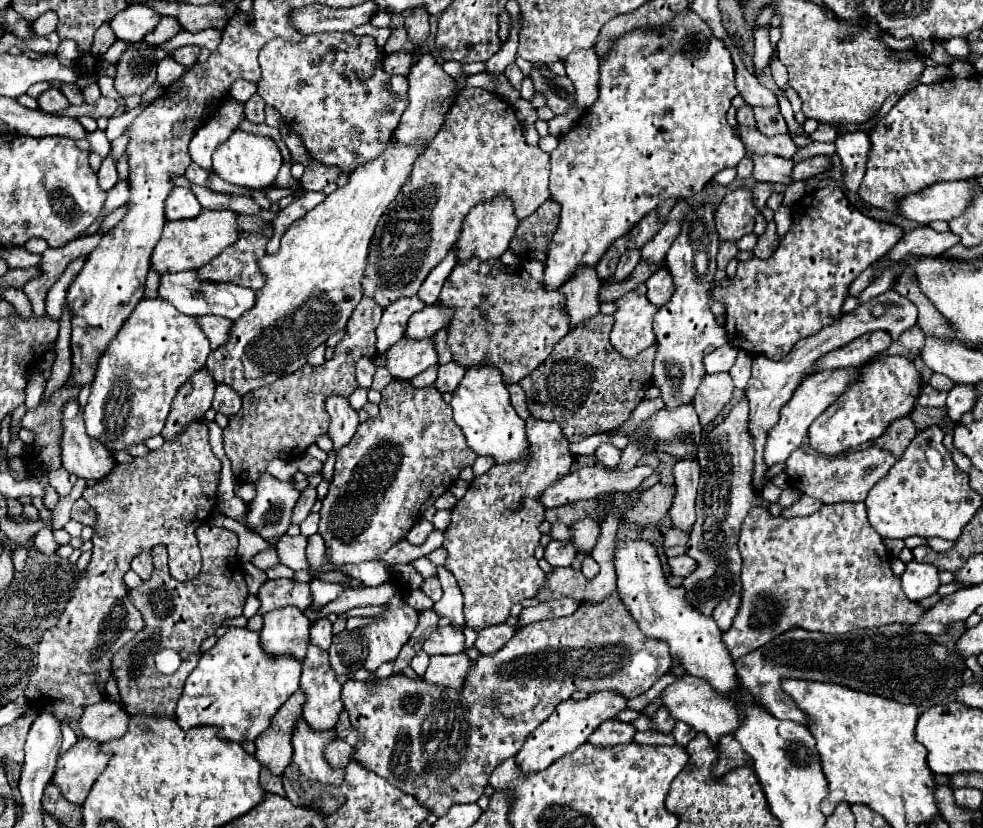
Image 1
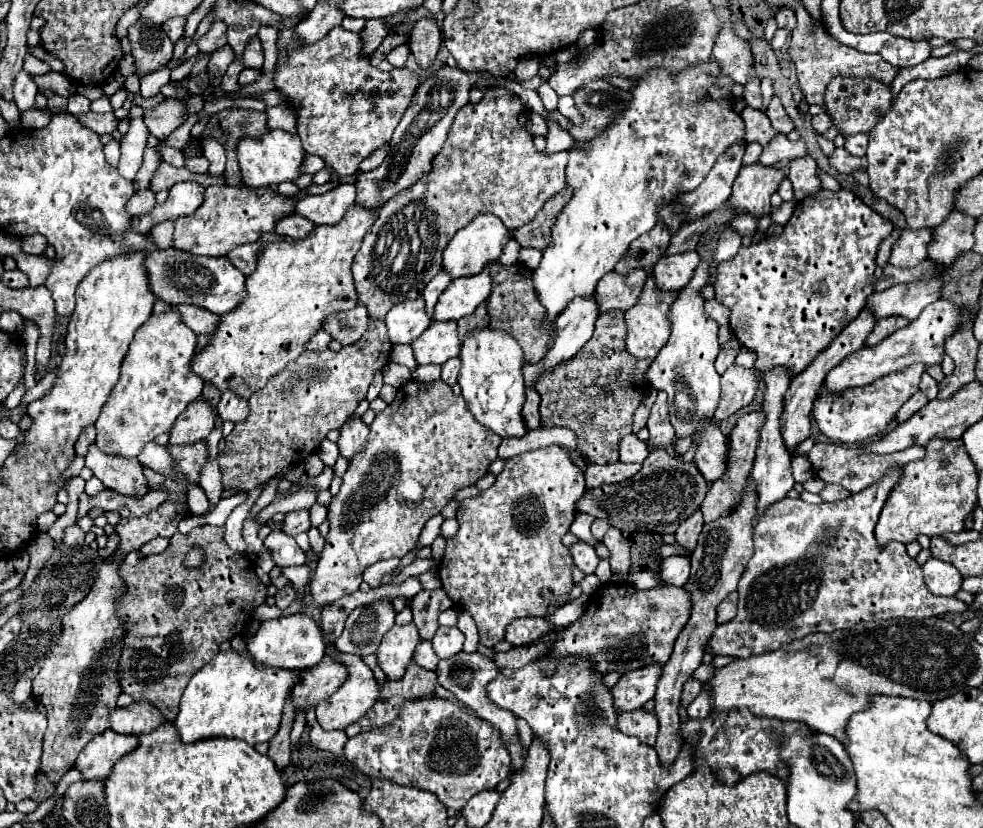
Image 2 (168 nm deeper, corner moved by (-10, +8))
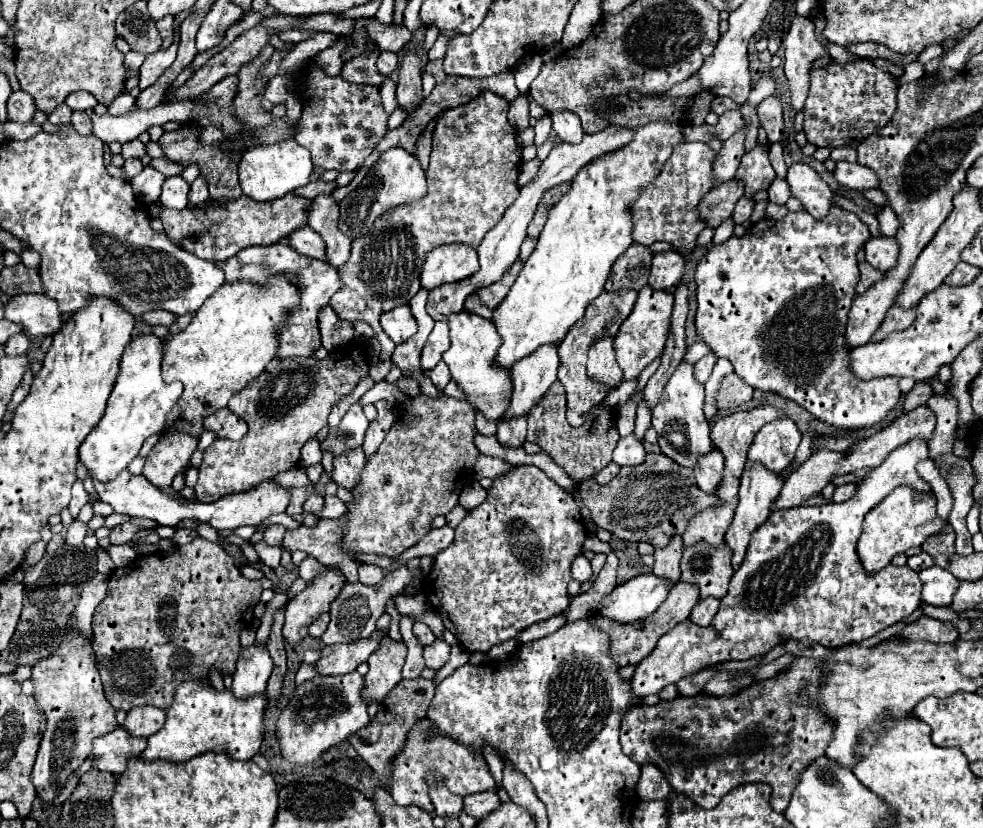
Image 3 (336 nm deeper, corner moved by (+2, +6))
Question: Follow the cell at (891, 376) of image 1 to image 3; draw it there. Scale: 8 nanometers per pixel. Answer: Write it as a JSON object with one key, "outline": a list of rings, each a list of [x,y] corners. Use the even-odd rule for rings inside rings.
{"outline":[[[832,208],[830,214],[824,220],[814,220],[806,210],[802,212],[788,212],[782,220],[770,220],[770,218],[762,218],[758,222],[754,222],[744,236],[732,236],[730,240],[726,240],[724,244],[714,244],[698,262],[696,268],[696,284],[698,284],[698,310],[696,310],[696,332],[702,338],[702,342],[706,342],[712,350],[712,354],[716,358],[728,358],[734,366],[734,372],[738,378],[742,378],[744,382],[748,382],[752,388],[762,390],[762,392],[774,392],[780,394],[784,398],[790,398],[794,402],[798,402],[800,406],[804,406],[810,414],[814,414],[818,420],[828,422],[836,428],[864,428],[864,426],[874,426],[880,424],[886,414],[896,406],[898,398],[900,398],[900,388],[898,388],[898,378],[892,376],[884,376],[884,378],[876,378],[872,382],[860,380],[858,376],[852,376],[852,370],[848,368],[848,344],[846,344],[846,320],[848,320],[848,312],[850,312],[850,304],[856,296],[854,288],[856,282],[860,278],[858,272],[858,262],[856,262],[856,254],[858,250],[864,246],[864,242],[870,238],[868,226],[852,212],[844,210],[844,208]]]}

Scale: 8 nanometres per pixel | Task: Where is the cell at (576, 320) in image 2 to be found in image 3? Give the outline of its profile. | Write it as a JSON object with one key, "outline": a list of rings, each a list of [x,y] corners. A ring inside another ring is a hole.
{"outline":[[[540,346],[532,356],[518,360],[512,370],[510,370],[510,378],[512,378],[512,396],[510,396],[510,406],[504,412],[504,418],[500,420],[508,420],[508,418],[520,418],[526,416],[532,408],[536,408],[536,404],[544,398],[544,394],[548,392],[548,388],[556,382],[556,370],[558,370],[558,356],[556,356],[556,346]]]}

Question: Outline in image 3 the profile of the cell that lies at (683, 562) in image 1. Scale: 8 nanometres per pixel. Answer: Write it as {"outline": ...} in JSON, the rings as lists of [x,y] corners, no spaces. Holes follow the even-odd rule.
{"outline":[[[642,574],[616,586],[606,598],[602,598],[598,614],[620,624],[640,622],[656,612],[668,592],[668,580],[654,574]]]}

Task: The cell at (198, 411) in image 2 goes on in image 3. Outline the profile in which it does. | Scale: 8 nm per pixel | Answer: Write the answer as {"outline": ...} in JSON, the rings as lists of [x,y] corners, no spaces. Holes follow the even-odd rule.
{"outline":[[[166,434],[146,456],[142,476],[148,478],[158,488],[168,488],[178,472],[182,472],[192,452],[196,450],[198,440],[186,434]]]}

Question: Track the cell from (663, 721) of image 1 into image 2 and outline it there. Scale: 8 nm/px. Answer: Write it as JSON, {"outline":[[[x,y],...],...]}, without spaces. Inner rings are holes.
{"outline":[[[688,680],[686,684],[684,684],[684,690],[682,690],[682,700],[680,700],[680,704],[686,708],[698,694],[700,694],[700,690],[702,690],[702,682],[698,682],[698,680]]]}

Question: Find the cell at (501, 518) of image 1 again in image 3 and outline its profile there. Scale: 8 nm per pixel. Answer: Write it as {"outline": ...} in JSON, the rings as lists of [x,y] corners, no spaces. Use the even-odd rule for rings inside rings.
{"outline":[[[518,466],[504,478],[494,480],[486,502],[470,510],[456,526],[454,542],[434,558],[434,566],[424,578],[424,596],[466,652],[486,654],[492,646],[516,638],[524,628],[562,614],[568,608],[566,586],[570,582],[570,566],[582,554],[586,538],[588,530],[584,530],[574,498],[540,468]]]}

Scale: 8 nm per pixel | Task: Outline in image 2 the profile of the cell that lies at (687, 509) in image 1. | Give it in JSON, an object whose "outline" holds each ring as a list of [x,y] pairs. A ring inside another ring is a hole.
{"outline":[[[696,510],[690,518],[686,518],[686,520],[678,526],[678,530],[676,530],[676,544],[694,550],[696,540],[698,540],[698,536],[700,536],[700,532],[702,532],[702,526],[704,526],[702,512]]]}

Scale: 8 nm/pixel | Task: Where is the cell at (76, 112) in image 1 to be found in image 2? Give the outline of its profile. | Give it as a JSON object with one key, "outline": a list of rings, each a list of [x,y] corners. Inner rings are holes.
{"outline":[[[139,93],[134,95],[133,103],[141,106],[143,109],[147,110],[156,107],[160,102],[163,102],[166,98],[161,94],[157,94],[152,98],[144,99]]]}

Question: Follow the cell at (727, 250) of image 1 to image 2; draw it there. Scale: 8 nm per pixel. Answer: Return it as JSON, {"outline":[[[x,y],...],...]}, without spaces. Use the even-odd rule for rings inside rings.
{"outline":[[[740,214],[730,222],[730,226],[738,236],[748,236],[750,238],[756,232],[756,218],[750,216],[750,214]]]}

